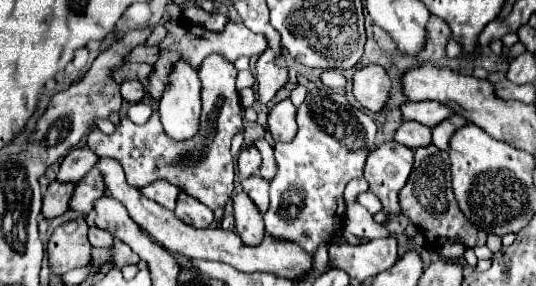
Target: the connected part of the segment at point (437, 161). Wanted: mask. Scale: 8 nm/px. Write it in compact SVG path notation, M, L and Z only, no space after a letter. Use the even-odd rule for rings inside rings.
M433 144L415 150L415 164L407 184L399 192L399 202L401 202L403 214L419 228L419 232L425 236L425 242L431 248L439 248L445 242L455 242L455 240L461 240L469 248L475 248L475 246L483 246L487 240L487 232L471 224L465 218L465 214L459 210L459 204L451 188L449 154L445 150L439 150Z

